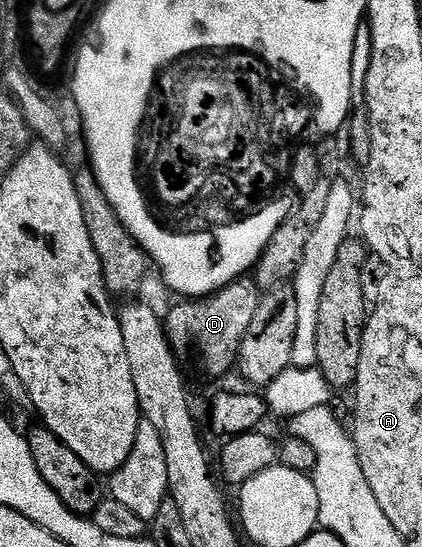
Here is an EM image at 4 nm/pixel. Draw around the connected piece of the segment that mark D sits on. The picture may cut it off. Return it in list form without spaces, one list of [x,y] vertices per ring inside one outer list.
[[[243,277],[222,287],[213,295],[190,297],[178,301],[167,315],[164,315],[164,326],[170,346],[175,352],[183,353],[195,343],[198,355],[202,358],[202,367],[215,381],[221,380],[235,370],[238,361],[238,350],[244,341],[244,333],[248,333],[248,325],[252,325],[252,317],[256,317],[256,309],[260,305],[263,292],[253,278]]]

